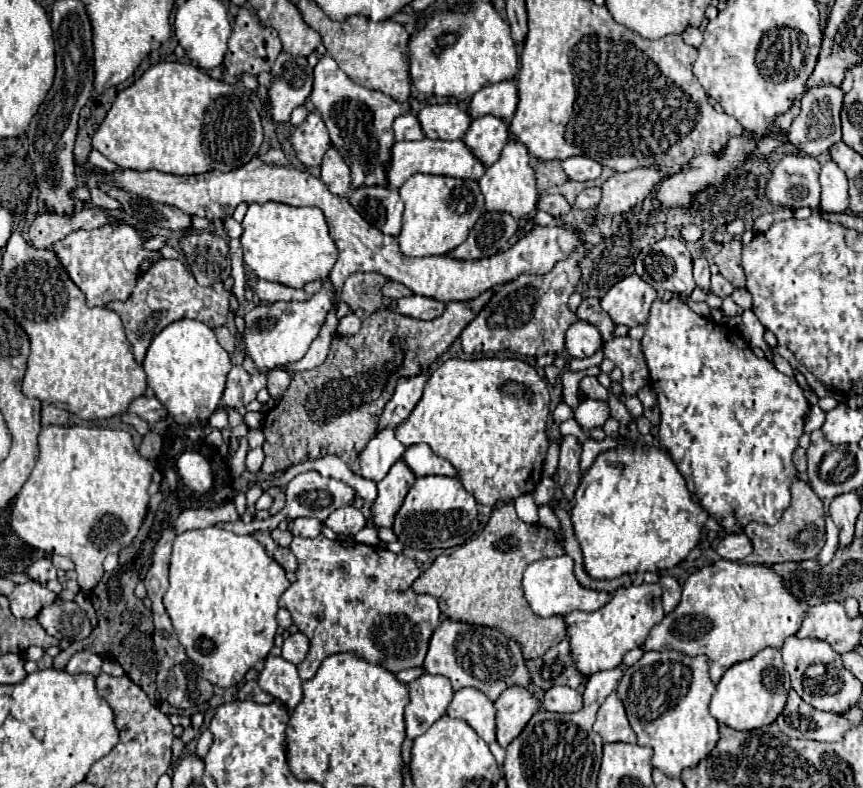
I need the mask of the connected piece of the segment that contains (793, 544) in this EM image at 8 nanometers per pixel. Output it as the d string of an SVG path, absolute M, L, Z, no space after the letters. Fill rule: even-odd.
M794 480L790 486L792 502L788 510L784 510L782 518L774 526L750 522L744 528L744 534L750 538L754 552L750 554L750 564L776 564L776 562L788 562L788 560L810 560L816 558L826 542L826 528L824 528L824 506L822 500L814 494L814 490L802 482Z

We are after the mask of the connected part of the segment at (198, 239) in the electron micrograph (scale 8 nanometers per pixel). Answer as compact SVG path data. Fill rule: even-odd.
M208 230L186 234L180 240L180 250L200 286L212 286L230 276L228 244L218 234Z

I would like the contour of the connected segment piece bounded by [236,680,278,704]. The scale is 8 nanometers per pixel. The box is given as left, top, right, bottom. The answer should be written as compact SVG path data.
M256 680L246 682L246 684L244 684L244 686L238 690L236 698L238 698L238 700L254 700L254 702L258 702L258 704L278 702L278 700L274 700L270 694L266 694L266 692L264 692L264 690L258 686L258 682L256 682Z

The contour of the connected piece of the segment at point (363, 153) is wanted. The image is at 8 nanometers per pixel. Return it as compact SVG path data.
M326 54L314 68L314 88L310 94L324 124L328 126L332 144L340 150L352 170L352 188L386 186L386 166L394 144L392 122L400 114L410 112L410 104L394 102L390 96L354 84L338 64Z

